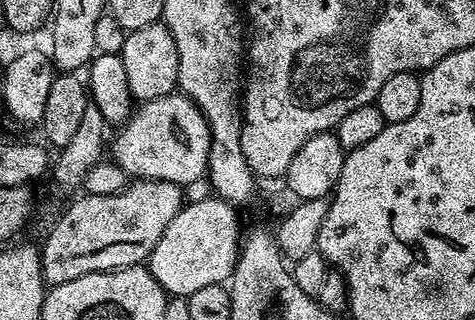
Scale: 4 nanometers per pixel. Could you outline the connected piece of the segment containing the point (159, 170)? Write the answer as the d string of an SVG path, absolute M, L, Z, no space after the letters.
M181 93L147 99L142 107L133 112L126 122L121 124L118 136L113 136L108 151L113 162L126 171L127 176L134 179L154 179L168 181L181 187L188 187L202 180L210 166L210 124L202 116L202 110L188 96Z

